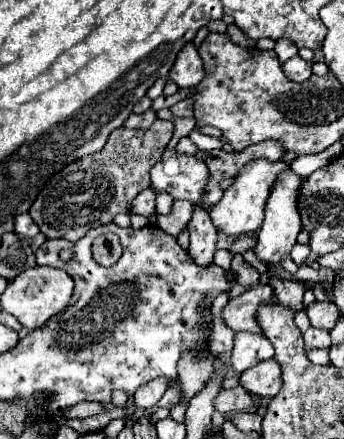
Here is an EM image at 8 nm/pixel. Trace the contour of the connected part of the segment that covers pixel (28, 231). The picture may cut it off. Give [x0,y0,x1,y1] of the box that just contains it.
[16,213,40,237]

